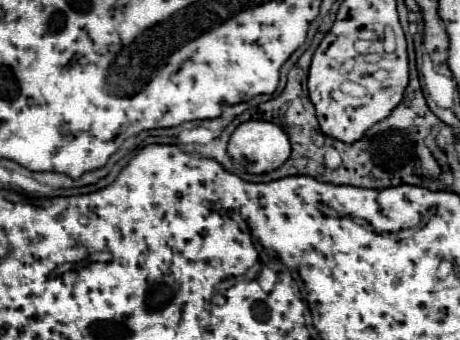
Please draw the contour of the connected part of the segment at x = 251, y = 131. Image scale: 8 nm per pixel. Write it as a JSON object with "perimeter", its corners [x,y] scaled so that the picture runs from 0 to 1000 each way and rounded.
{"perimeter":[[[537,356],[507,385],[493,456],[528,485],[537,509],[563,515],[611,491],[633,456],[633,426],[607,368],[589,356]]]}

